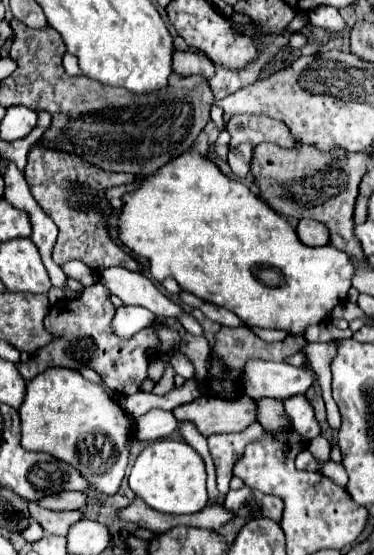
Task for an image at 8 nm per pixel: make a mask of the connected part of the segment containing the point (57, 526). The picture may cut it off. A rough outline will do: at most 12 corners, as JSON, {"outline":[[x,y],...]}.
{"outline":[[30,503],[30,515],[50,535],[66,535],[84,511],[50,511]]}

